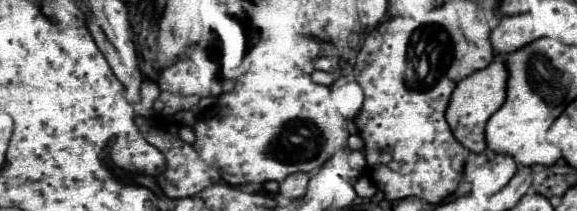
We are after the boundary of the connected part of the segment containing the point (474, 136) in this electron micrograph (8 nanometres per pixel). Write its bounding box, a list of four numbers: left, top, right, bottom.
[445,59,507,153]

